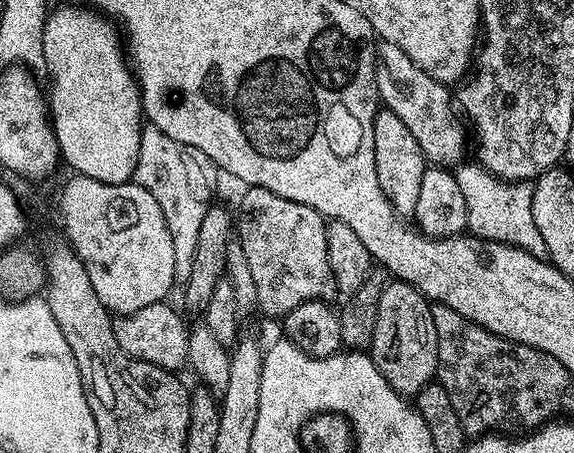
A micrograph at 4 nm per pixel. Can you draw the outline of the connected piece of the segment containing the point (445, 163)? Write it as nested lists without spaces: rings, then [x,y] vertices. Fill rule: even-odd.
[[[391,43],[377,44],[374,52],[374,72],[381,106],[396,113],[396,117],[404,121],[412,137],[416,137],[416,145],[420,145],[423,155],[431,164],[450,169],[467,158],[465,155],[468,131],[452,106],[452,91],[447,84],[428,77],[428,73],[424,73],[424,69],[420,69],[420,65],[416,65],[416,61],[408,57],[408,53],[402,52]]]

